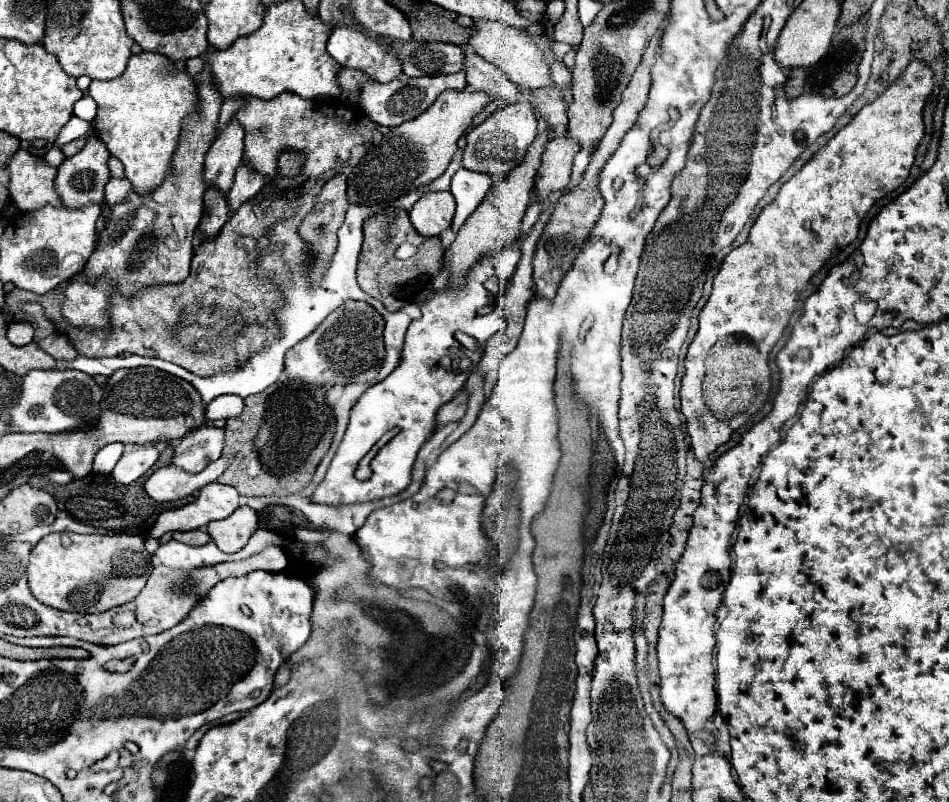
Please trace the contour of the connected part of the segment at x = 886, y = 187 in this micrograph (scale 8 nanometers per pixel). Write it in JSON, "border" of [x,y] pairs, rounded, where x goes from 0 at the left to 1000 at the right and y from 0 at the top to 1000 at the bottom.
{"border":[[[962,74],[947,99],[933,111],[933,116],[928,116],[920,128],[911,131],[895,156],[890,156],[871,181],[867,181],[852,198],[852,203],[821,236],[815,253],[802,263],[791,283],[787,303],[770,310],[770,315],[764,320],[758,340],[753,343],[751,365],[737,393],[737,413],[726,430],[722,445],[724,463],[718,475],[718,512],[724,522],[724,537],[728,542],[732,570],[743,580],[743,585],[747,585],[749,565],[764,555],[770,542],[779,532],[787,530],[791,520],[806,505],[812,485],[810,440],[823,423],[825,410],[840,383],[838,370],[844,368],[852,348],[863,340],[882,313],[890,310],[903,298],[905,278],[920,253],[949,233],[958,221],[964,188],[975,166],[973,133],[981,113],[983,86],[975,81],[975,76]]]}

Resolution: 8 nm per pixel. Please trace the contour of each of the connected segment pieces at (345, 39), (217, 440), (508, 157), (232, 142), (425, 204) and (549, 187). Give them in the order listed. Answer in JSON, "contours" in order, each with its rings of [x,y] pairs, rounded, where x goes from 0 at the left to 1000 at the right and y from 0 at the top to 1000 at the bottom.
{"contours":[[[[353,34],[349,46],[347,46],[345,64],[361,84],[378,86],[378,89],[387,91],[393,101],[399,101],[399,103],[410,103],[425,91],[425,79],[418,71],[418,66],[412,61],[410,54],[401,54],[401,51],[397,51],[393,46],[387,46],[385,41],[380,41],[376,36],[370,36],[370,34]]],[[[216,530],[210,532],[205,542],[197,542],[197,547],[184,552],[182,580],[197,590],[210,590],[220,577],[229,575],[233,565],[235,565],[235,535]]],[[[557,128],[534,131],[515,143],[505,158],[492,166],[492,181],[488,186],[488,208],[494,213],[515,216],[522,226],[528,226],[536,213],[549,203],[555,193],[555,183],[566,168],[566,148]]],[[[243,153],[229,168],[216,196],[214,223],[218,231],[239,241],[246,231],[248,211],[256,203],[256,158]]],[[[473,238],[450,241],[446,243],[431,271],[435,283],[446,296],[463,296],[469,286],[475,283],[475,273],[479,266],[479,248]]],[[[597,168],[585,171],[576,178],[574,191],[570,193],[570,208],[564,218],[562,241],[568,251],[576,251],[581,241],[595,238],[602,226],[602,206],[610,183],[597,173]]]]}

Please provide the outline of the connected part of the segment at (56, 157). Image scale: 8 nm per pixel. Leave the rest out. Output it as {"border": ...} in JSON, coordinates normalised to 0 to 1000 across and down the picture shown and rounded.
{"border":[[[56,181],[56,183],[45,193],[45,201],[47,201],[47,203],[54,203],[56,208],[62,208],[62,206],[66,203],[66,198],[68,198],[66,188],[64,188],[62,183],[58,183],[58,181]]]}

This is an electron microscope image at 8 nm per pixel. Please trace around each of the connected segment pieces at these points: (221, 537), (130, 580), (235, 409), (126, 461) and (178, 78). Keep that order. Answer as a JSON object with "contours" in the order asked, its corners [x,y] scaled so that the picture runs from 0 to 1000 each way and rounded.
{"contours":[[[[252,632],[246,642],[233,650],[224,650],[218,655],[218,665],[229,677],[229,682],[237,690],[250,690],[262,675],[262,670],[271,662],[273,645],[264,632]]],[[[52,665],[33,687],[28,724],[35,744],[45,754],[75,764],[109,764],[130,754],[146,742],[159,717],[159,692],[153,687],[149,667],[83,667],[83,665]]],[[[233,493],[229,498],[224,498],[218,505],[218,525],[227,525],[227,522],[243,522],[248,517],[252,517],[256,512],[256,498],[250,493]]],[[[149,555],[142,560],[134,560],[123,575],[117,592],[123,602],[136,605],[144,600],[149,592],[153,592],[163,580],[165,572],[168,572],[168,560],[163,555]]],[[[157,64],[146,66],[136,74],[130,94],[115,101],[96,101],[96,108],[94,108],[94,118],[104,131],[104,138],[100,146],[102,171],[109,173],[117,193],[132,206],[132,221],[140,228],[142,238],[151,243],[159,241],[180,211],[180,193],[189,173],[189,158],[191,158],[193,143],[197,143],[201,133],[205,133],[205,113],[201,113],[201,96],[195,89],[176,91],[172,89],[172,79],[176,79],[174,69],[157,66]]]]}

